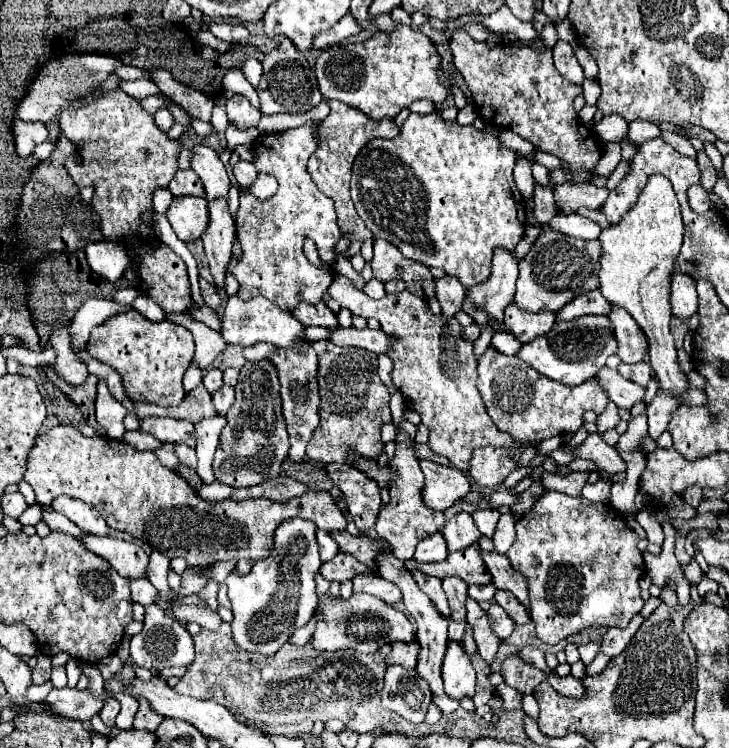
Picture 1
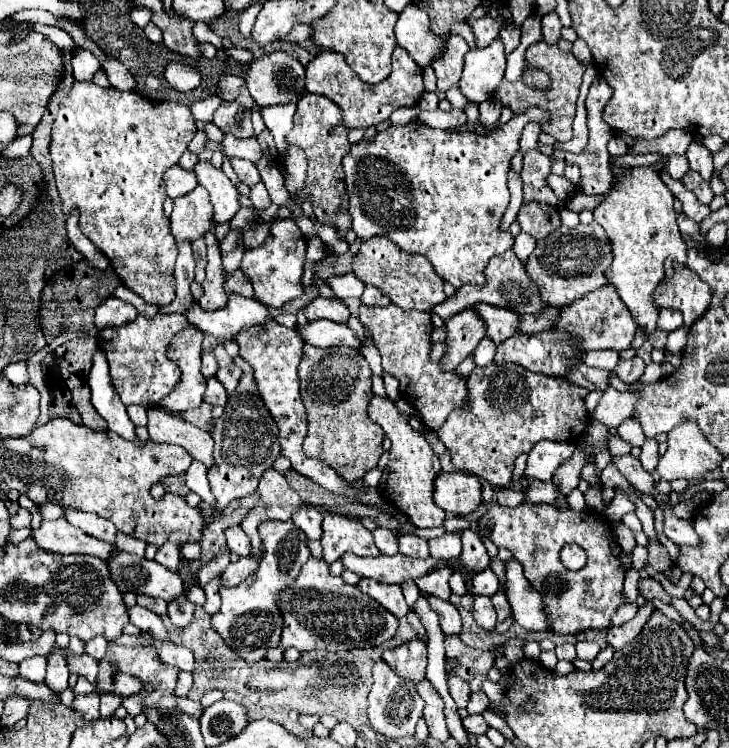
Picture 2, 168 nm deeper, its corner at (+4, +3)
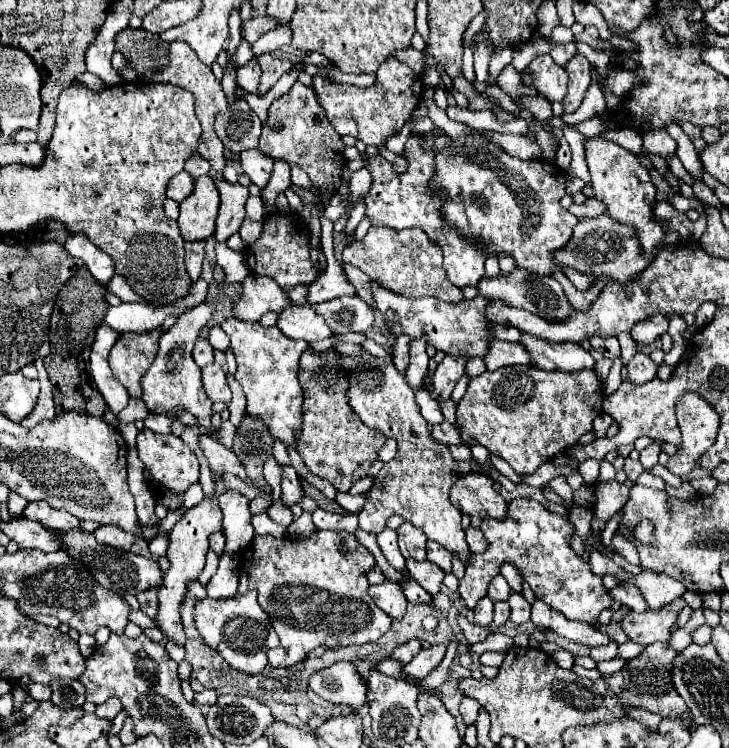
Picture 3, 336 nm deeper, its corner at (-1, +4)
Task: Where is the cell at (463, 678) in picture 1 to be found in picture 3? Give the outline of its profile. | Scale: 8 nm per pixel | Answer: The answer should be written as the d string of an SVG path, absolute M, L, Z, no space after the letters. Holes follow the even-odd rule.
M463 699L463 701L461 701L459 713L461 713L461 717L463 717L465 727L475 723L475 719L477 719L477 715L479 715L479 707L481 707L481 705L477 705L477 701L473 701L473 699Z

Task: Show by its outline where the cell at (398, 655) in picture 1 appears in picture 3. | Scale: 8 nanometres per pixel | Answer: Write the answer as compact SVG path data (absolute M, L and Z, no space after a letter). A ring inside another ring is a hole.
M409 639L407 643L395 647L395 651L393 651L391 657L397 659L397 661L401 661L401 663L409 663L419 651L421 651L421 643L417 639Z

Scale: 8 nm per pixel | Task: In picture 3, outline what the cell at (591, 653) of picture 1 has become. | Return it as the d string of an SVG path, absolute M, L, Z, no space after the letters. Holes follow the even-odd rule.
M603 645L603 647L597 647L597 649L591 649L591 657L595 661L611 661L611 659L617 659L617 647L619 645Z

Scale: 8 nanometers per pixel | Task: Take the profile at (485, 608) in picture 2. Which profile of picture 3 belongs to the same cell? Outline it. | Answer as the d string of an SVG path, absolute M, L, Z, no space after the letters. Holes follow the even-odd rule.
M483 597L475 607L475 625L491 625L493 621L493 601L489 597Z

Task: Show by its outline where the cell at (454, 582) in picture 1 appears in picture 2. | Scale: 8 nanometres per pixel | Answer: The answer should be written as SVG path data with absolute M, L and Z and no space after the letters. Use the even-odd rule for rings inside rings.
M440 566L440 568L436 568L434 572L430 572L428 576L418 578L416 584L418 584L418 588L420 588L422 592L426 592L426 594L438 596L438 598L442 598L442 600L450 600L450 594L452 594L452 590L450 590L450 586L448 586L450 576L452 576L452 570L450 570L448 566Z

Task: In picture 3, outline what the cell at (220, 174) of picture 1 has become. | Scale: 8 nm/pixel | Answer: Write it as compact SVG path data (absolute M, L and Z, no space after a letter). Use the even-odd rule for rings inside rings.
M217 179L215 185L221 195L221 205L219 205L217 227L215 227L213 237L215 237L215 241L223 243L233 233L239 231L239 227L245 219L245 201L249 197L249 191L243 185L229 185L227 181L221 181L221 179Z

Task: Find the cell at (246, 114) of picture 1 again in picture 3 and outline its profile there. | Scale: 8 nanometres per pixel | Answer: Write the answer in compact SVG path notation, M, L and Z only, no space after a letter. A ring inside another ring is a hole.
M239 99L227 111L215 115L215 133L225 149L241 153L257 147L261 135L261 119L245 99Z

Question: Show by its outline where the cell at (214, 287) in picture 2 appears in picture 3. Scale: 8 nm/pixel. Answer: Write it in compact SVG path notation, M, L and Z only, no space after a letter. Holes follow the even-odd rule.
M201 303L201 305L193 307L191 311L187 311L185 315L181 315L171 329L161 333L157 357L155 357L153 365L149 367L149 371L145 373L145 377L141 379L141 389L143 389L141 399L145 401L145 405L151 413L169 413L171 409L181 407L183 411L195 415L197 425L209 429L209 435L219 441L221 437L211 423L211 415L213 415L211 405L213 403L205 395L205 389L201 385L201 371L193 363L193 357L191 357L193 341L199 337L199 329L209 321L209 317L211 317L209 305Z

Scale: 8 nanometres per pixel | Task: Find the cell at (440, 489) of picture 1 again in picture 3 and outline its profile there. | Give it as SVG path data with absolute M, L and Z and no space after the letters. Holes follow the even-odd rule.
M481 473L461 475L451 487L451 501L461 513L471 517L493 517L501 521L507 515L507 501L493 489L493 479Z

